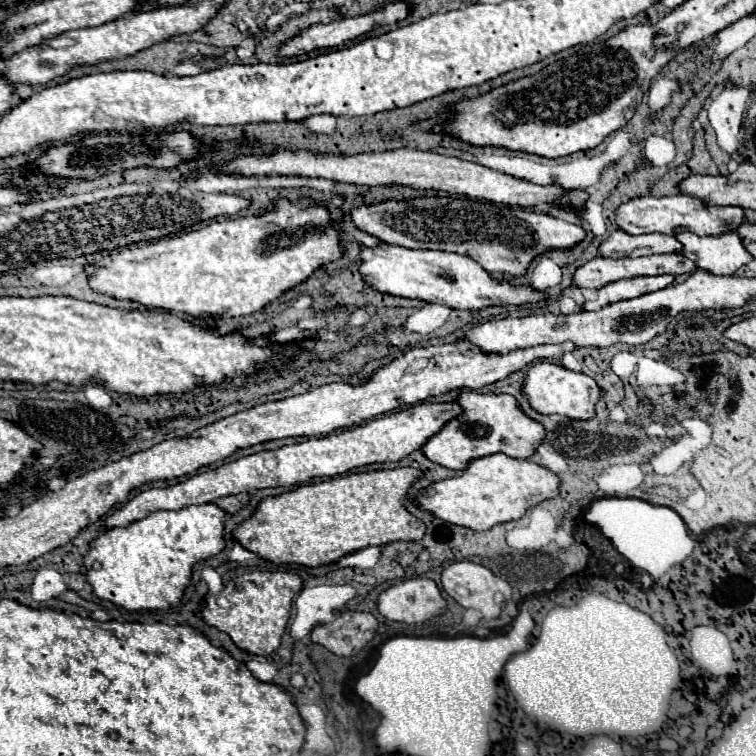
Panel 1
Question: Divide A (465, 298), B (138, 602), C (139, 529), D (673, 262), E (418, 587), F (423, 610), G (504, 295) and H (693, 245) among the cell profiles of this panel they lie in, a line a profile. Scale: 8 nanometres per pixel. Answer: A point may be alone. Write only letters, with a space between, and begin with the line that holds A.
A G
B C
D
E F
H

